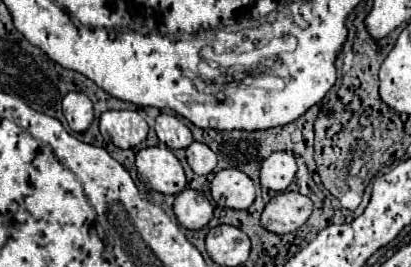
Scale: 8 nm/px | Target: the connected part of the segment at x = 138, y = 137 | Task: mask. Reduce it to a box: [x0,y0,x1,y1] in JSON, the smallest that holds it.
[99,111,147,149]

